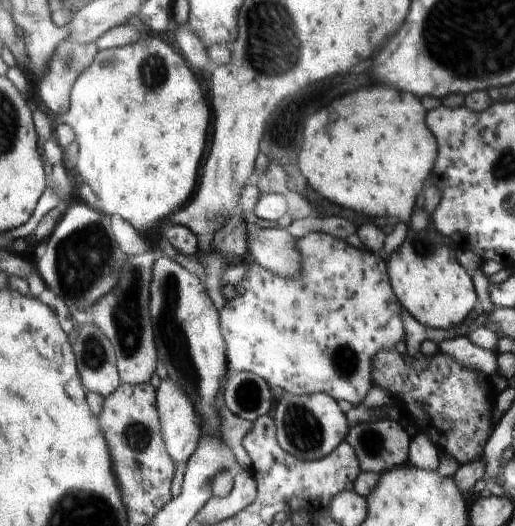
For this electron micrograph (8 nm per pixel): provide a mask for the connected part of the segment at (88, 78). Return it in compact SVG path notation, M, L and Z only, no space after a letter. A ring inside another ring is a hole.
M147 33L135 45L124 48L102 49L94 61L94 64L78 79L73 88L73 104L68 114L58 114L54 116L54 129L56 130L62 123L71 124L77 134L79 143L79 154L71 163L73 174L78 175L83 181L82 186L90 186L93 192L102 200L103 211L111 217L119 214L122 218L130 220L139 231L150 230L158 222L170 219L170 216L180 211L180 208L186 208L195 197L197 189L202 179L204 170L204 154L208 146L208 126L212 122L212 110L206 100L206 94L202 90L202 84L190 64L186 62L187 58L183 53L180 54L170 42L166 42L160 34Z

